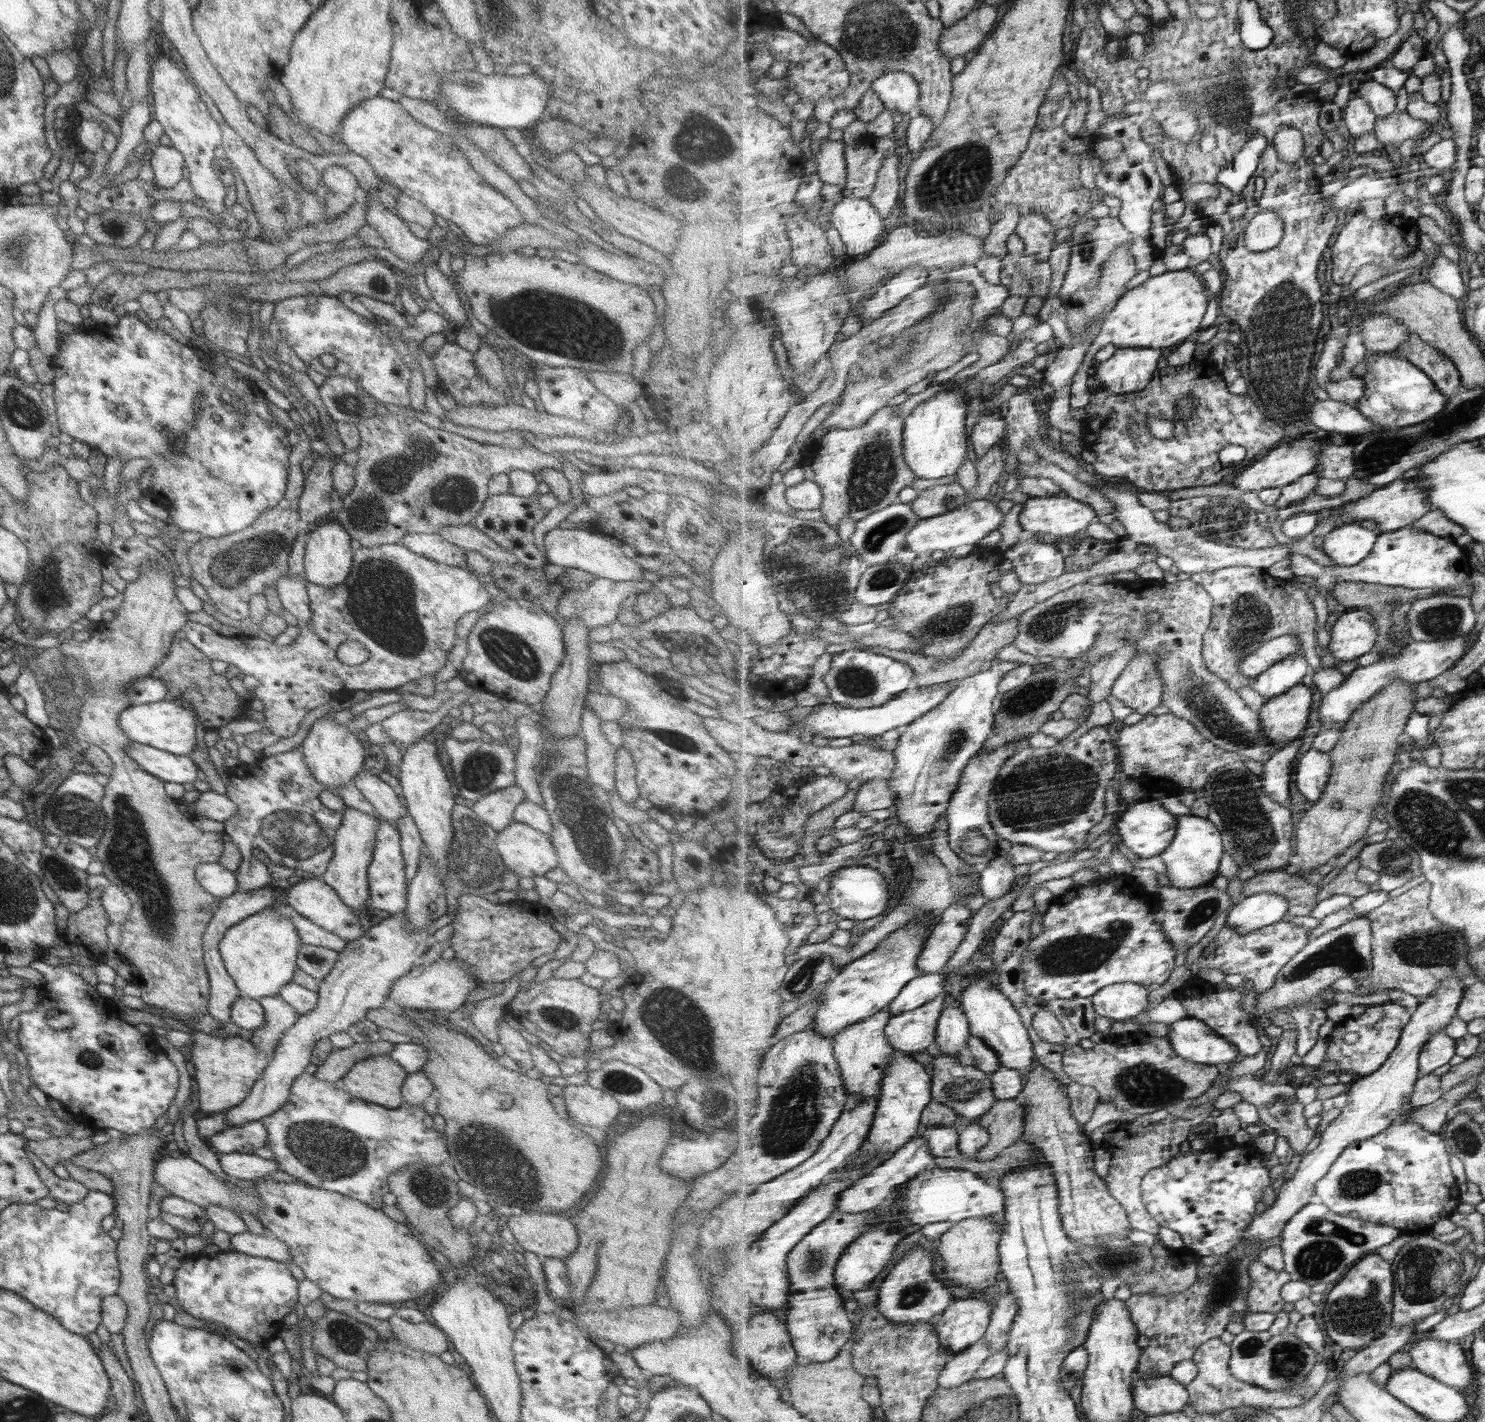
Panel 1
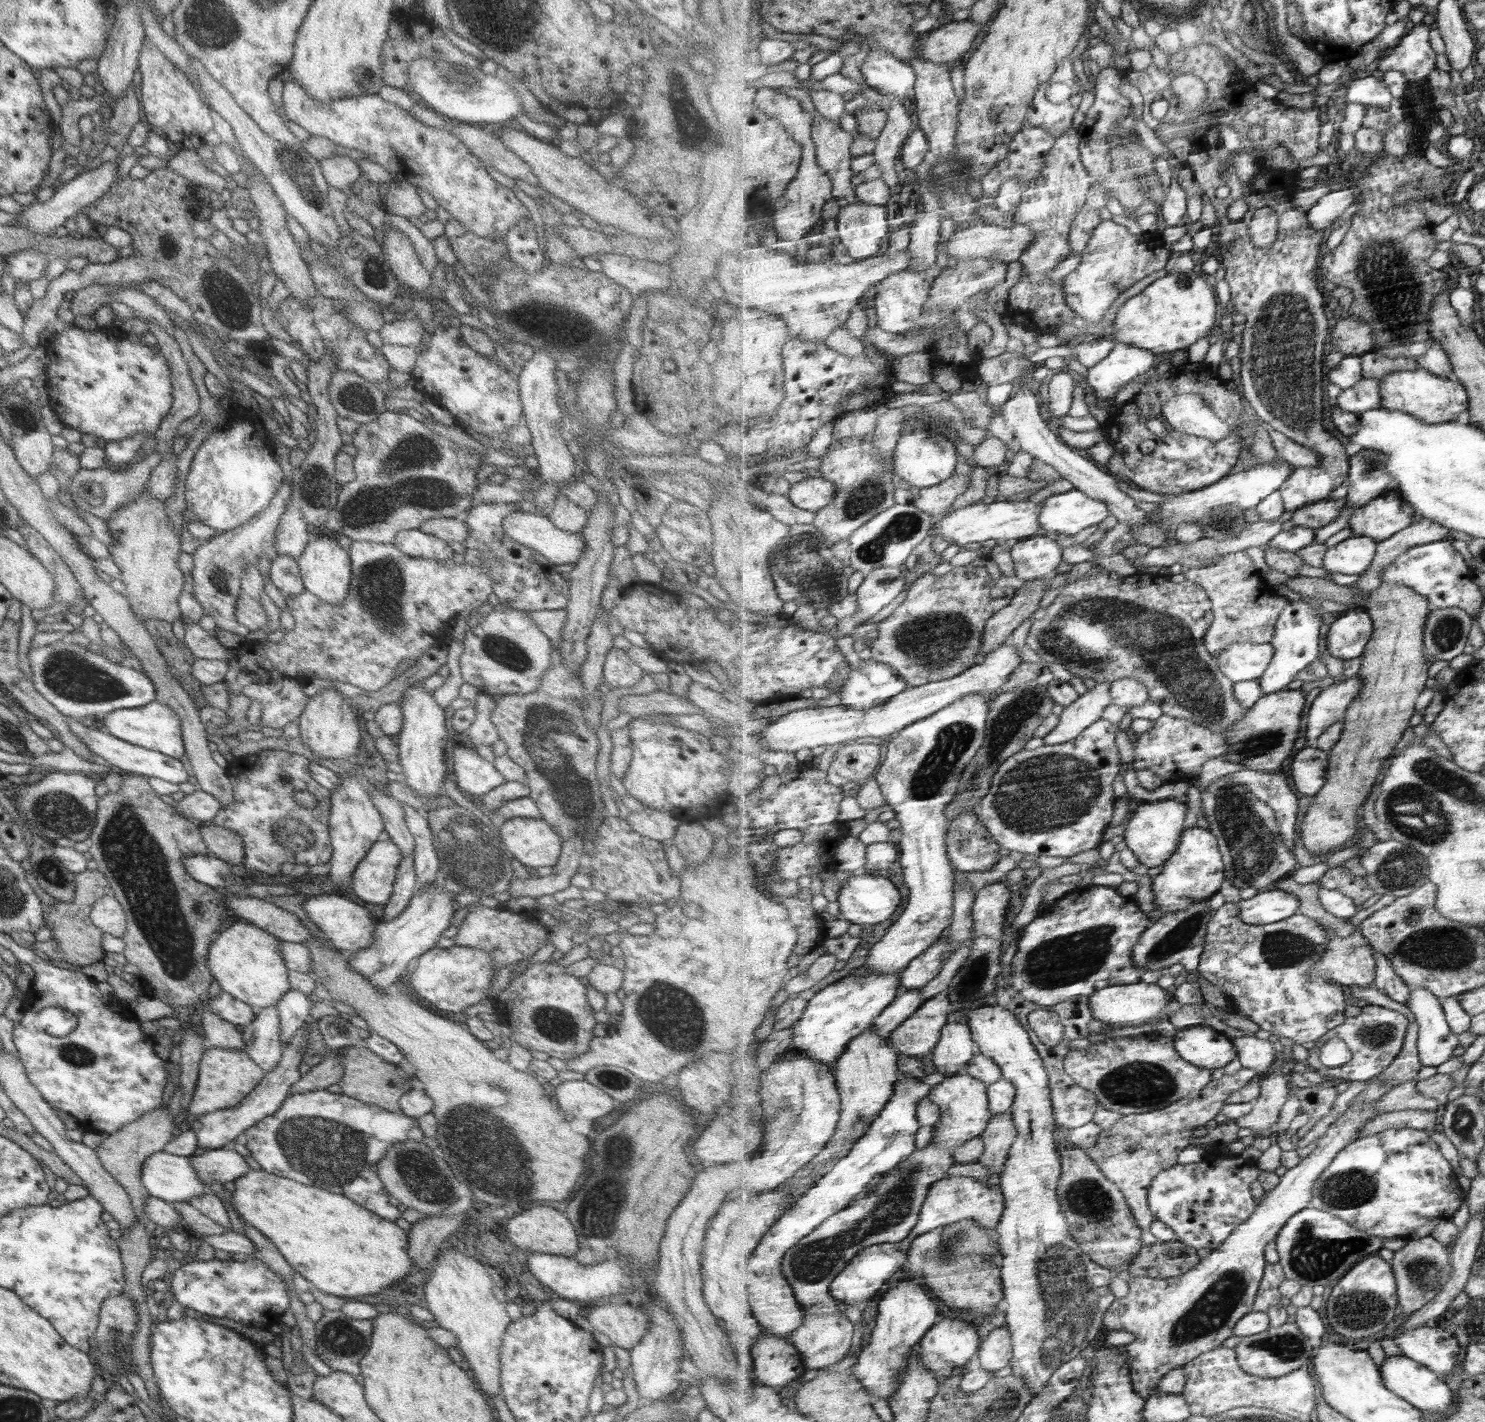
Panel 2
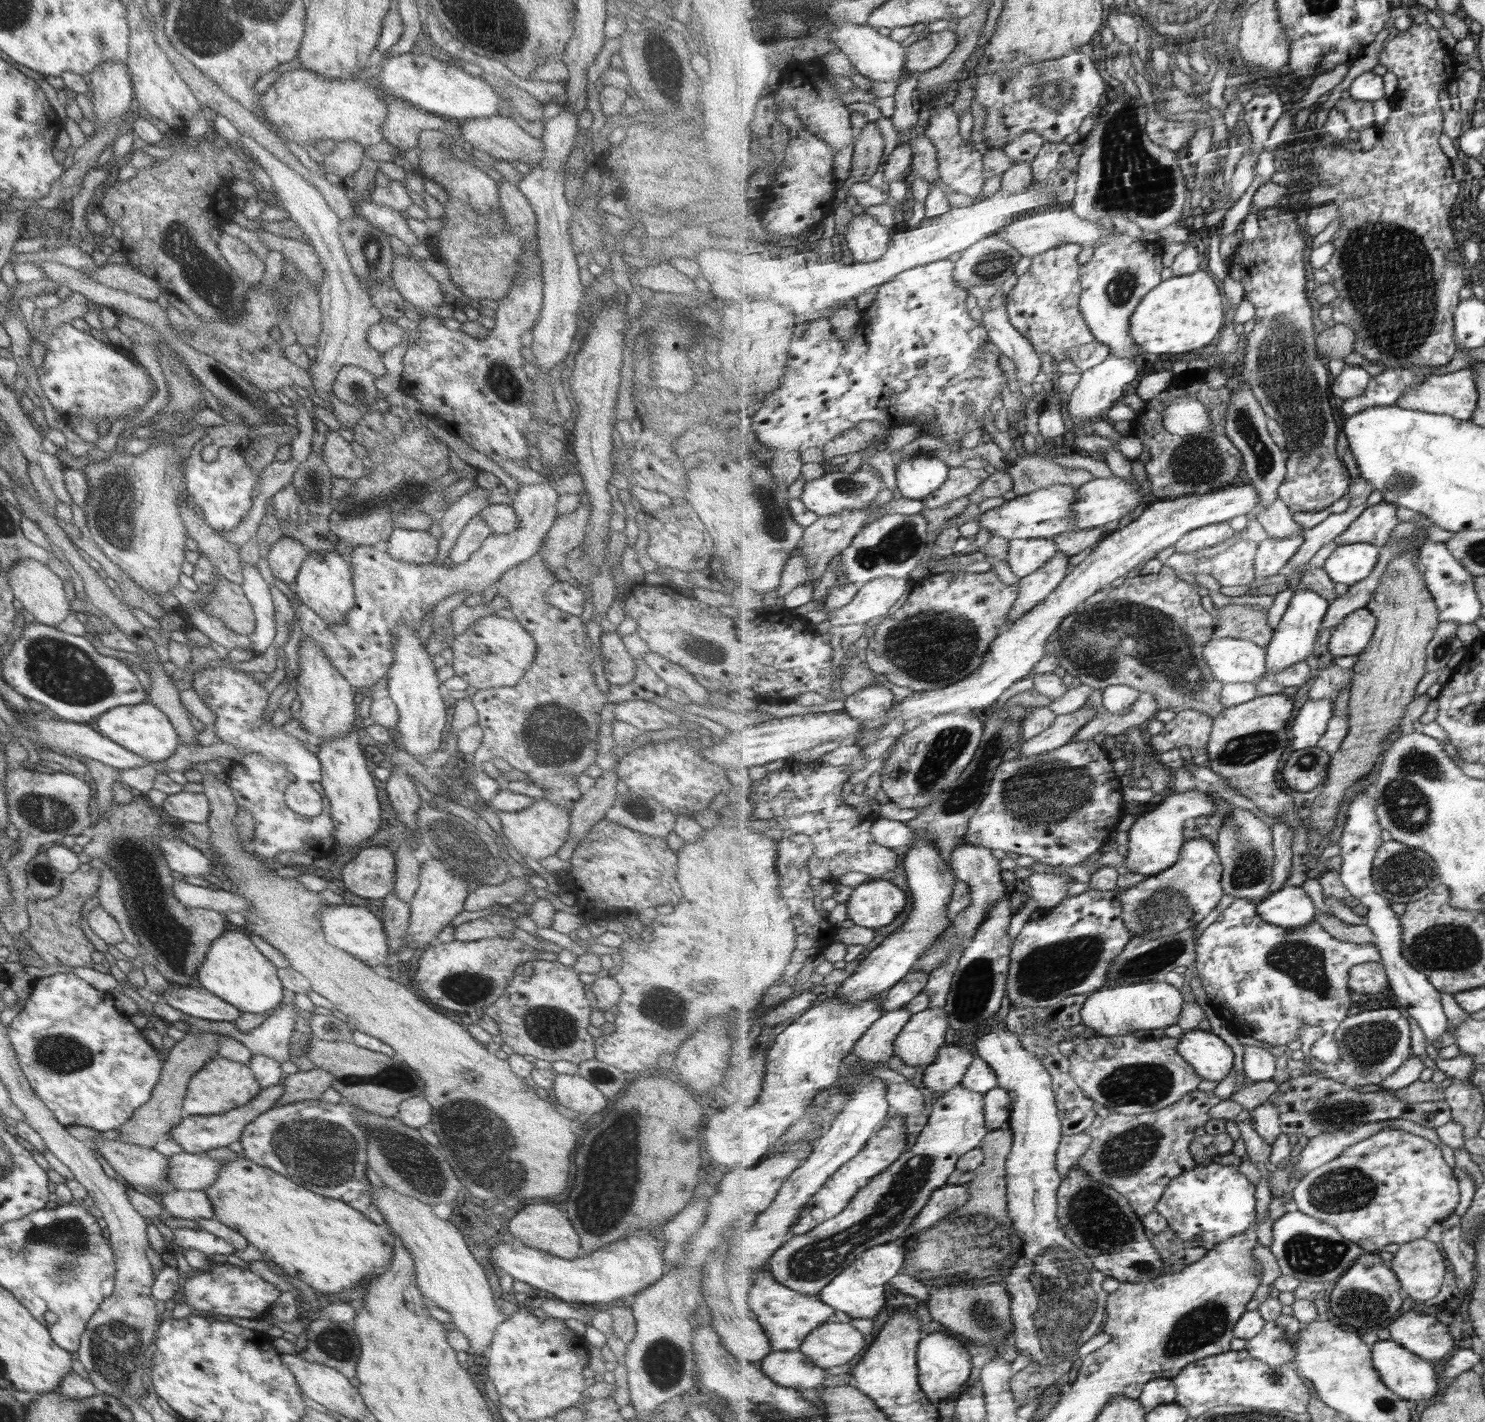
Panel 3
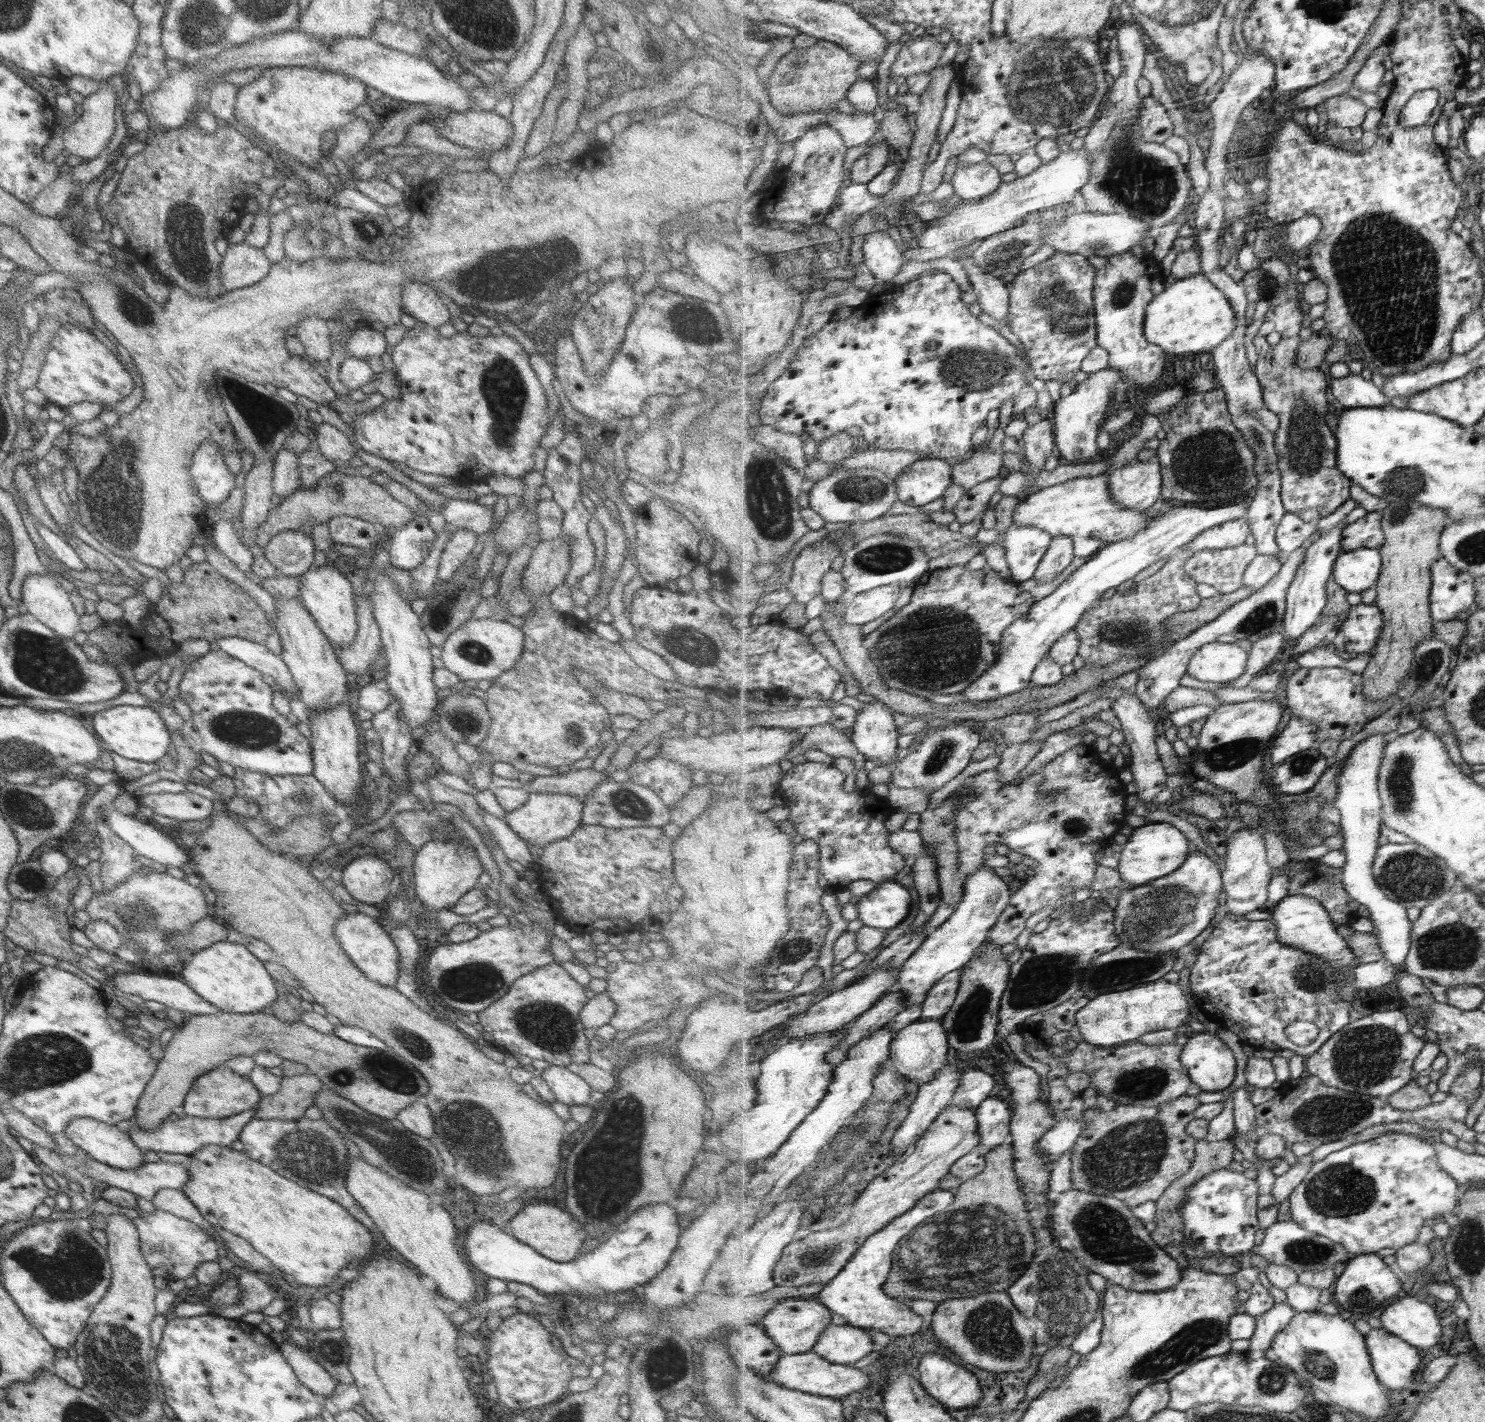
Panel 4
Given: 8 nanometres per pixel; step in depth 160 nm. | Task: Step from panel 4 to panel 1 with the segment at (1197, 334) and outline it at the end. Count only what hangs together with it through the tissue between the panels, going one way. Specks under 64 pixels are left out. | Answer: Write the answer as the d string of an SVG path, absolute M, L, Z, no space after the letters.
M1193 269L1167 271L1162 276L1149 277L1144 283L1126 294L1119 300L1117 306L1102 319L1098 334L1092 339L1091 346L1081 362L1077 374L1073 376L1071 388L1071 410L1085 408L1089 402L1090 393L1086 387L1087 369L1097 351L1108 344L1118 348L1169 348L1178 346L1185 341L1194 339L1201 330L1201 322L1205 312L1211 309L1211 293L1206 288L1204 280Z

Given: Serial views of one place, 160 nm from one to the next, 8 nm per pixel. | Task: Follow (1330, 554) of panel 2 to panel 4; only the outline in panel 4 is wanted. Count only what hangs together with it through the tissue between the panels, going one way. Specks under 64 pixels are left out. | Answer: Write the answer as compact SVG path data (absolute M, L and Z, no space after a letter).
M1358 548L1344 551L1335 561L1332 579L1348 592L1363 592L1376 584L1382 571L1380 549Z

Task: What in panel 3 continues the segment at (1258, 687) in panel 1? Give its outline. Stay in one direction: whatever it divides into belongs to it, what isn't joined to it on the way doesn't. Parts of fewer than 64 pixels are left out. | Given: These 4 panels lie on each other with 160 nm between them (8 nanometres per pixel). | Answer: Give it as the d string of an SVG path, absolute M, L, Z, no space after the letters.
M1311 589L1294 591L1284 616L1274 630L1273 641L1266 648L1267 652L1267 677L1279 675L1279 673L1295 667L1297 662L1306 661L1314 654L1315 642L1323 627L1323 620L1327 615L1330 601Z

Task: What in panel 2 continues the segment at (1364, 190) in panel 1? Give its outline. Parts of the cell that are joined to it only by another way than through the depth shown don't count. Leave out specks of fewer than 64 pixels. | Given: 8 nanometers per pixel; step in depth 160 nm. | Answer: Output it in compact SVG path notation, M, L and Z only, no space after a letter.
M1349 187L1346 190L1331 192L1321 198L1319 203L1307 212L1311 226L1318 231L1329 231L1334 220L1355 203L1357 195L1359 195L1357 188Z

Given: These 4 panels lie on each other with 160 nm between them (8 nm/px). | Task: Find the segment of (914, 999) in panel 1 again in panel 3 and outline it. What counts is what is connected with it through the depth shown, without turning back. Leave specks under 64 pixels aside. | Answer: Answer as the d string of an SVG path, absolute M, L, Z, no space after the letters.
M903 1007L899 1010L886 1011L870 1030L859 1039L853 1054L865 1062L884 1062L895 1055L894 1040L909 1022L912 1012Z

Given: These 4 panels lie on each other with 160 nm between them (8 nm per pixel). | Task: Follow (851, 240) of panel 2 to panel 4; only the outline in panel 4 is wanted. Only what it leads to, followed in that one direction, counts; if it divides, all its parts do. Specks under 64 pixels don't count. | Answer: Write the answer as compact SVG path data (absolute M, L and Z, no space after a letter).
M886 231L866 234L862 251L865 255L864 264L877 281L887 282L907 262L899 244Z

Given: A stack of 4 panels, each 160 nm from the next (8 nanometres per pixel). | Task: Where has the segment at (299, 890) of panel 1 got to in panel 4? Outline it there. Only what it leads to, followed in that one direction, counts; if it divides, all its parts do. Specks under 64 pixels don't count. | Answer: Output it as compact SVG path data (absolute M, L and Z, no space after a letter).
M355 911L343 916L333 925L337 944L343 954L369 979L377 984L392 987L398 977L397 949L388 935L388 931L379 925L375 919Z

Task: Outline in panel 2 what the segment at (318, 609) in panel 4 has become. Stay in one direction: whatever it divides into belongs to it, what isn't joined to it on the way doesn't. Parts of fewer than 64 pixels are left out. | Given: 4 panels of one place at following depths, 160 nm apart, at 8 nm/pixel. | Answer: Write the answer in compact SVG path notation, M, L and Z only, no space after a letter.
M326 533L312 537L296 558L296 565L305 591L332 605L342 603L350 581L351 562L348 552L335 542L335 535Z

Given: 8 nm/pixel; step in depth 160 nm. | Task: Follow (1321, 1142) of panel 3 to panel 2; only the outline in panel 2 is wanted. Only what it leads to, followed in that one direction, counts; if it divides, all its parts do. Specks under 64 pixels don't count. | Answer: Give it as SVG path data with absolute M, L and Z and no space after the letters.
M1401 1110L1399 1112L1385 1112L1385 1114L1378 1114L1371 1119L1359 1133L1360 1138L1379 1134L1391 1128L1415 1128L1428 1132L1439 1131L1441 1127L1440 1116L1442 1112L1433 1114L1427 1110Z

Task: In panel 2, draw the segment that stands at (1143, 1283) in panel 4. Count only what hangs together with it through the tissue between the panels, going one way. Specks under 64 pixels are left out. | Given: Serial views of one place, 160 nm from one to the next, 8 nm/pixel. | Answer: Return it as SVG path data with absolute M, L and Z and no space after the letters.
M1058 1126L1057 1145L1063 1161L1062 1176L1058 1186L1062 1211L1066 1214L1072 1236L1082 1251L1105 1268L1123 1270L1121 1274L1124 1275L1125 1269L1131 1266L1131 1260L1143 1247L1141 1243L1143 1229L1134 1217L1123 1191L1103 1174L1087 1151L1079 1150L1074 1144L1069 1144L1067 1132L1069 1131Z

